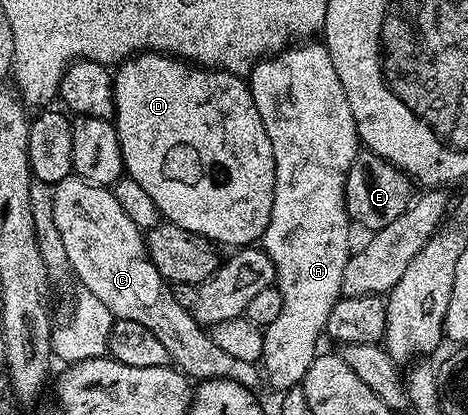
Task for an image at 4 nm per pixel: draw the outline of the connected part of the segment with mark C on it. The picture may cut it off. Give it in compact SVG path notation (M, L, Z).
M72 173L54 184L52 191L53 219L61 241L64 242L68 268L79 278L78 286L82 290L93 293L93 297L97 297L97 301L101 301L101 305L105 305L105 309L109 309L115 319L137 321L137 325L145 325L145 329L149 329L149 333L153 333L153 337L157 337L157 341L165 345L165 353L169 353L171 363L192 380L235 379L243 387L258 388L259 379L261 383L260 368L249 361L237 361L237 357L232 357L231 354L224 353L218 345L213 345L210 334L202 323L196 321L194 314L188 308L177 305L170 290L163 291L165 281L148 257L146 238L142 230L130 220L110 188L85 182Z

